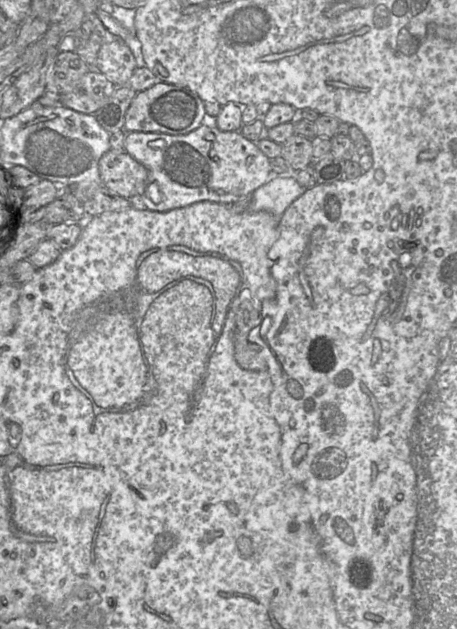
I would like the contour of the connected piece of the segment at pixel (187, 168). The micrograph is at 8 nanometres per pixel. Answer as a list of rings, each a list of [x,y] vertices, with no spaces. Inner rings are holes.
[[[202,124],[183,135],[157,132],[125,132],[124,149],[149,172],[141,199],[150,211],[168,212],[201,201],[228,204],[253,193],[272,176],[270,159],[255,142],[246,139],[239,131],[221,131],[216,126]]]

